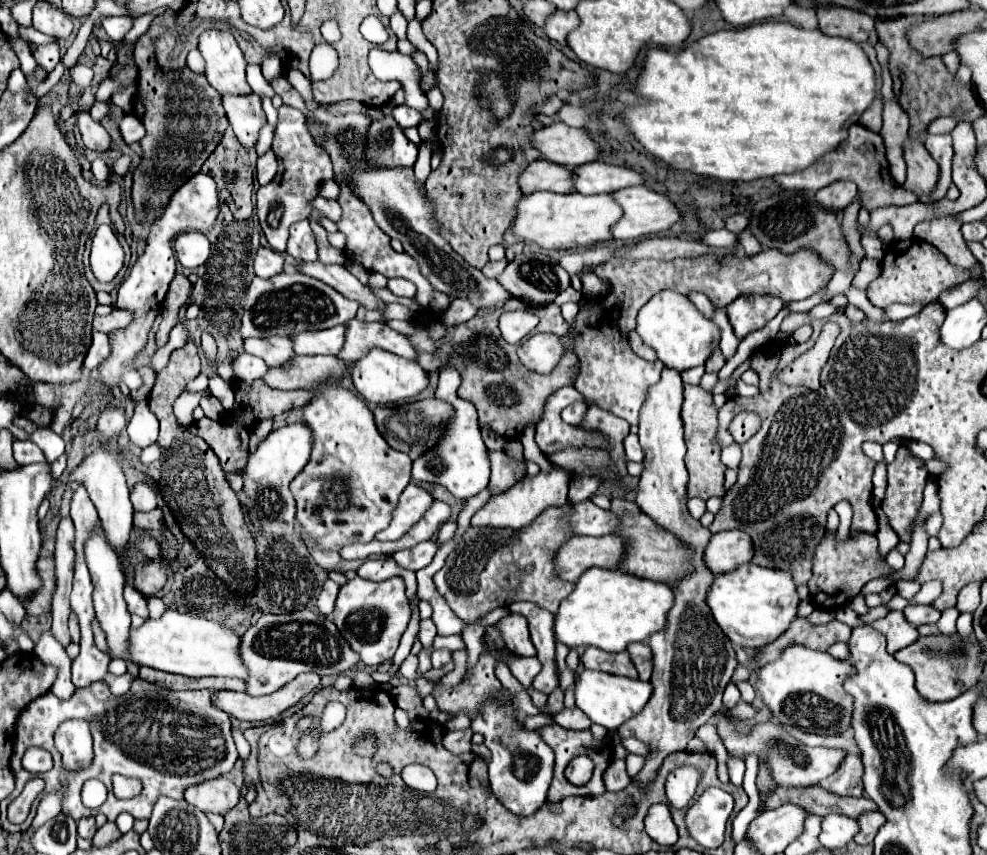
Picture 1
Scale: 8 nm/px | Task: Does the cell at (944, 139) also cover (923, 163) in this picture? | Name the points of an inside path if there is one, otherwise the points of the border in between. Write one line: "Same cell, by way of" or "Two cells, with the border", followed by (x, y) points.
Two cells, with the border (924, 143), (924, 146), (926, 146), (928, 152), (930, 152), (931, 156), (939, 164), (940, 169), (940, 177), (937, 186), (932, 191), (931, 196)

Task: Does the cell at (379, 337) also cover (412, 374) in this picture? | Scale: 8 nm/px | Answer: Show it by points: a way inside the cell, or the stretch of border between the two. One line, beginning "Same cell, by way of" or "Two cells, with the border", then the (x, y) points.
Two cells, with the border (351, 363), (365, 356), (372, 348), (382, 348), (382, 350), (403, 356), (408, 360), (415, 360)

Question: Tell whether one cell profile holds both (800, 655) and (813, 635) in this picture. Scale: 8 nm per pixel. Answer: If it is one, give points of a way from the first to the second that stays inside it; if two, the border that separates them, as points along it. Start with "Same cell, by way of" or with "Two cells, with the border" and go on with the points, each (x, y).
Two cells, with the border (758, 667), (774, 661), (784, 648), (794, 644), (801, 644), (814, 650), (827, 651)

